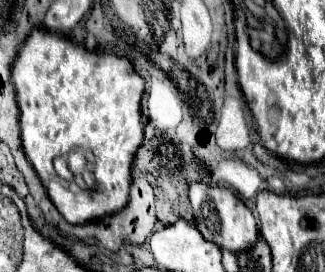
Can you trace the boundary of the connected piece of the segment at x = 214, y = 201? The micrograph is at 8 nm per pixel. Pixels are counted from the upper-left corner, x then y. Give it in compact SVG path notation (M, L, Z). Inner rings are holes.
M191 182L189 200L193 206L193 214L195 214L195 226L199 228L199 232L203 234L205 240L217 244L219 248L231 250L231 252L241 252L241 250L253 246L253 242L257 240L259 230L257 230L253 212L231 190L219 188L219 186L209 186L205 182Z

